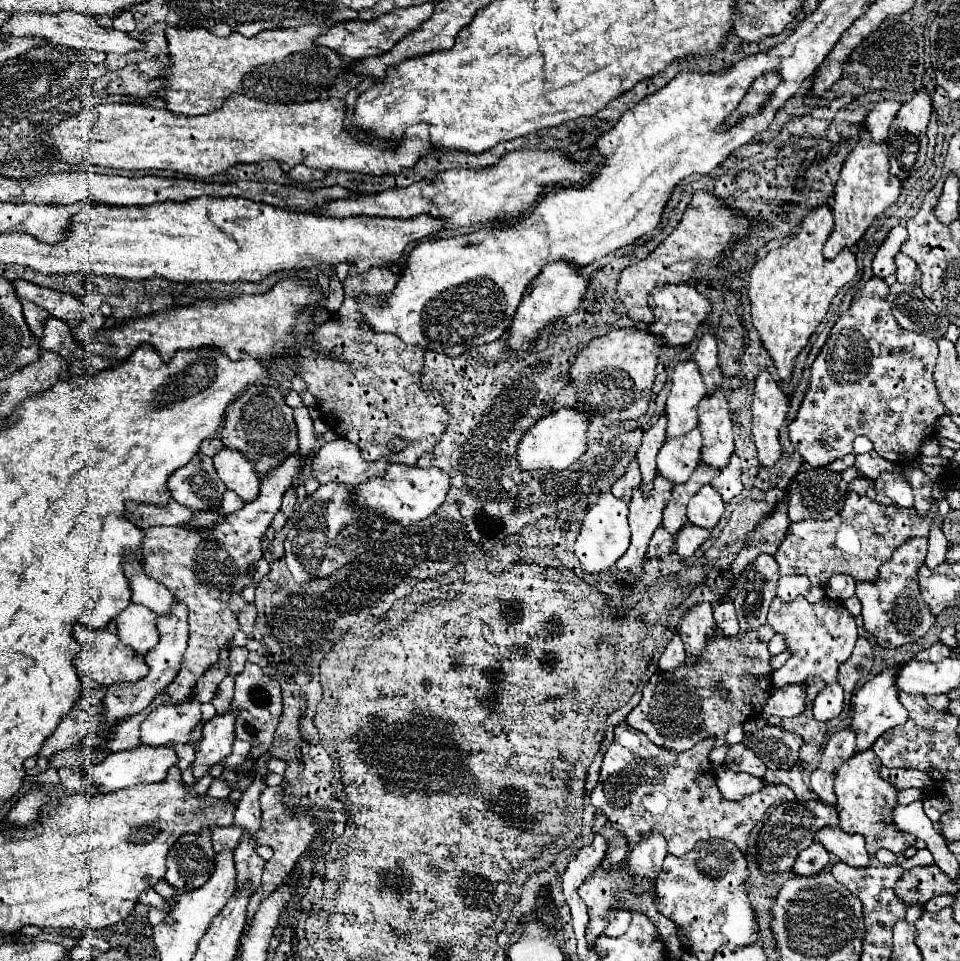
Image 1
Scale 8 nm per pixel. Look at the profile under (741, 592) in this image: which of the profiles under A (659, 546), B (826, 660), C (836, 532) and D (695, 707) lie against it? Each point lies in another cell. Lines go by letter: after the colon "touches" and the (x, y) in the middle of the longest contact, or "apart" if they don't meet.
A: apart
B: touches (768, 609)
C: touches (777, 564)
D: touches (752, 628)

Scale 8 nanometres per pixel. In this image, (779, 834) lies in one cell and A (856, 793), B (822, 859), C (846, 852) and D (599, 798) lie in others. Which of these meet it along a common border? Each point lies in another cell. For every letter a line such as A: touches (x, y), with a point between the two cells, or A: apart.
A: touches (837, 814)
B: touches (799, 853)
C: touches (822, 828)
D: touches (782, 801)

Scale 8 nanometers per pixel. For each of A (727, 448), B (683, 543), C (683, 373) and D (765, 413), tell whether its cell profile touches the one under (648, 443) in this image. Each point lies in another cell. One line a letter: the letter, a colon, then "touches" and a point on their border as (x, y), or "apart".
A: apart
B: apart
C: touches (666, 425)
D: apart

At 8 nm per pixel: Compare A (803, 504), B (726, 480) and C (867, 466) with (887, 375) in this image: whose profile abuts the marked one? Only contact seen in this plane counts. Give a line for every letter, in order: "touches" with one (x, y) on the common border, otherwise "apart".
A: touches (815, 467)
B: apart
C: touches (887, 459)

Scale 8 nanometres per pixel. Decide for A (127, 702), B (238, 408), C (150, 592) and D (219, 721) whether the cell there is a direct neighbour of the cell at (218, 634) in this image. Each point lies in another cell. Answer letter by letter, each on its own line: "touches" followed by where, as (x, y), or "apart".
A: touches (186, 642)
B: touches (280, 466)
C: touches (157, 581)
D: apart

